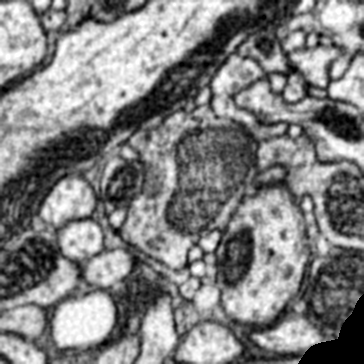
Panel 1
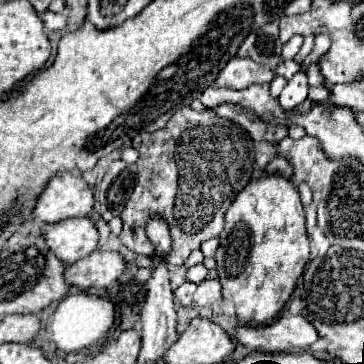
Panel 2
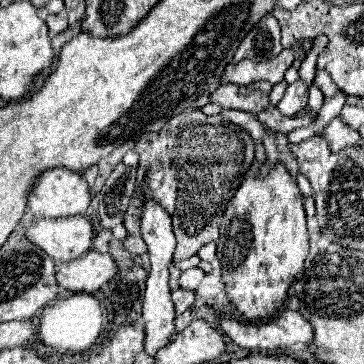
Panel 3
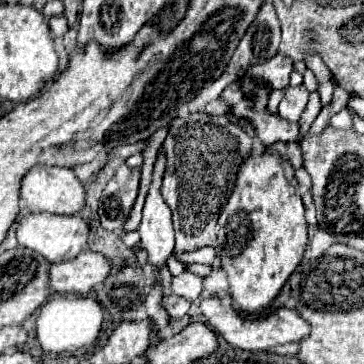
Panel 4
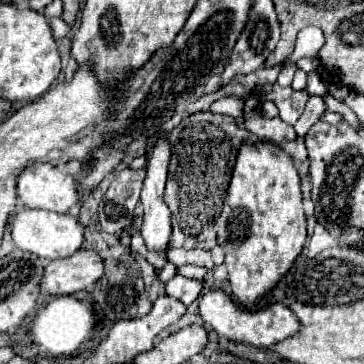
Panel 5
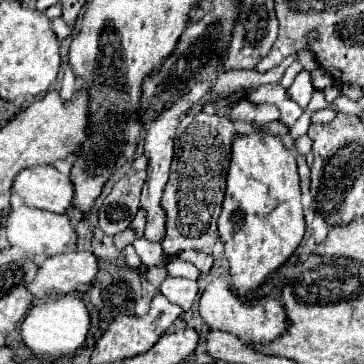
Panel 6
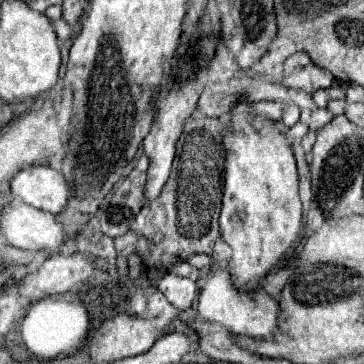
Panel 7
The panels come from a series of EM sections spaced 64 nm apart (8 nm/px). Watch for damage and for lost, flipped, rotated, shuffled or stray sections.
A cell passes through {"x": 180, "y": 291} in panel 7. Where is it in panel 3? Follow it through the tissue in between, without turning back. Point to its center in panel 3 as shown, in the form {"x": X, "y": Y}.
{"x": 191, "y": 279}

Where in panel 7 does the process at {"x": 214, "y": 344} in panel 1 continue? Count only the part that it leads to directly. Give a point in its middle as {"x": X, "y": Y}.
{"x": 167, "y": 351}

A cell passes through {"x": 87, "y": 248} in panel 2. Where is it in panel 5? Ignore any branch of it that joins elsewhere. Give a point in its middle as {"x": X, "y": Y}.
{"x": 53, "y": 237}

